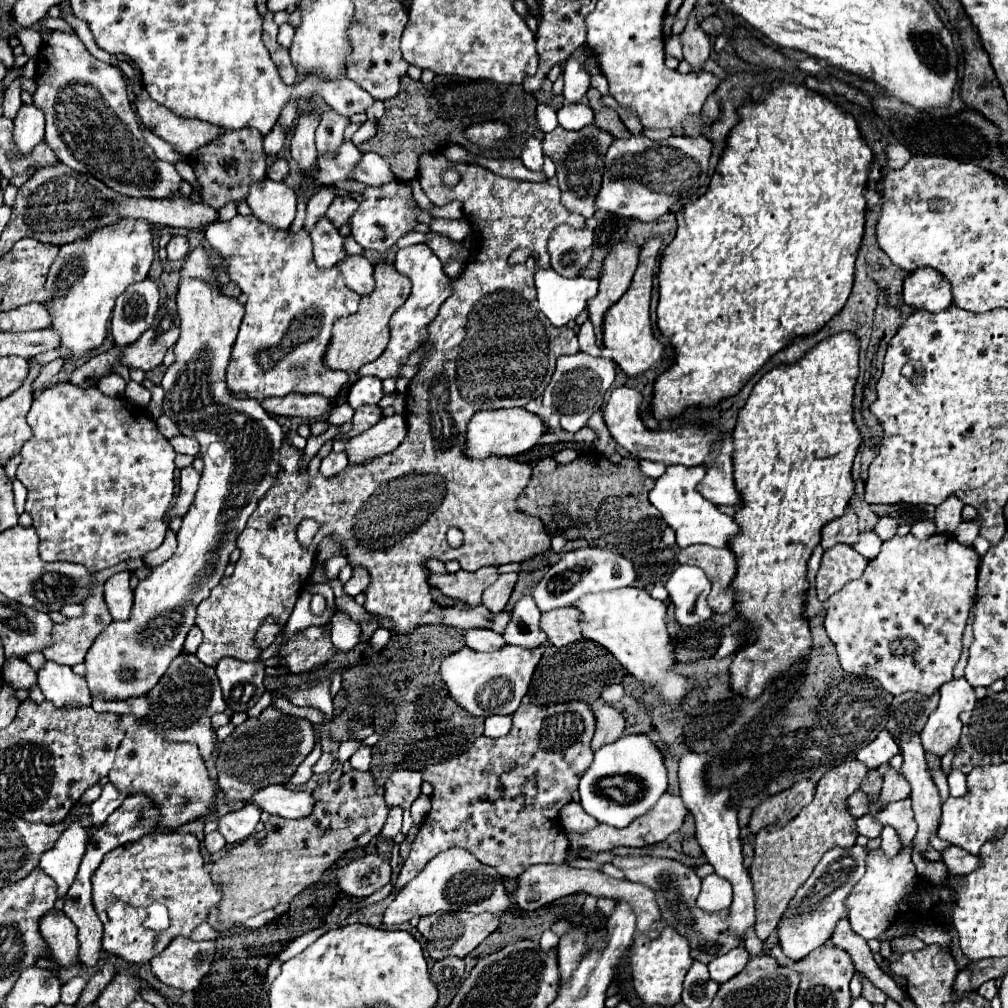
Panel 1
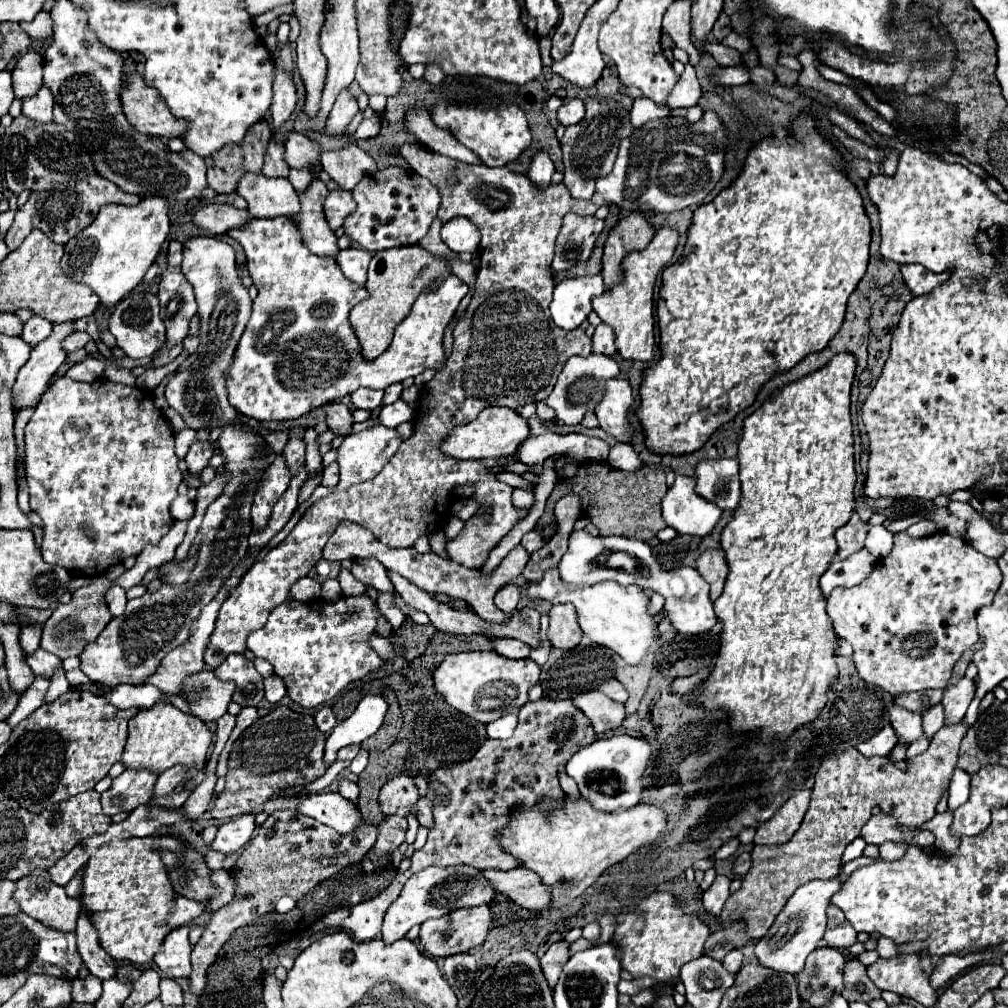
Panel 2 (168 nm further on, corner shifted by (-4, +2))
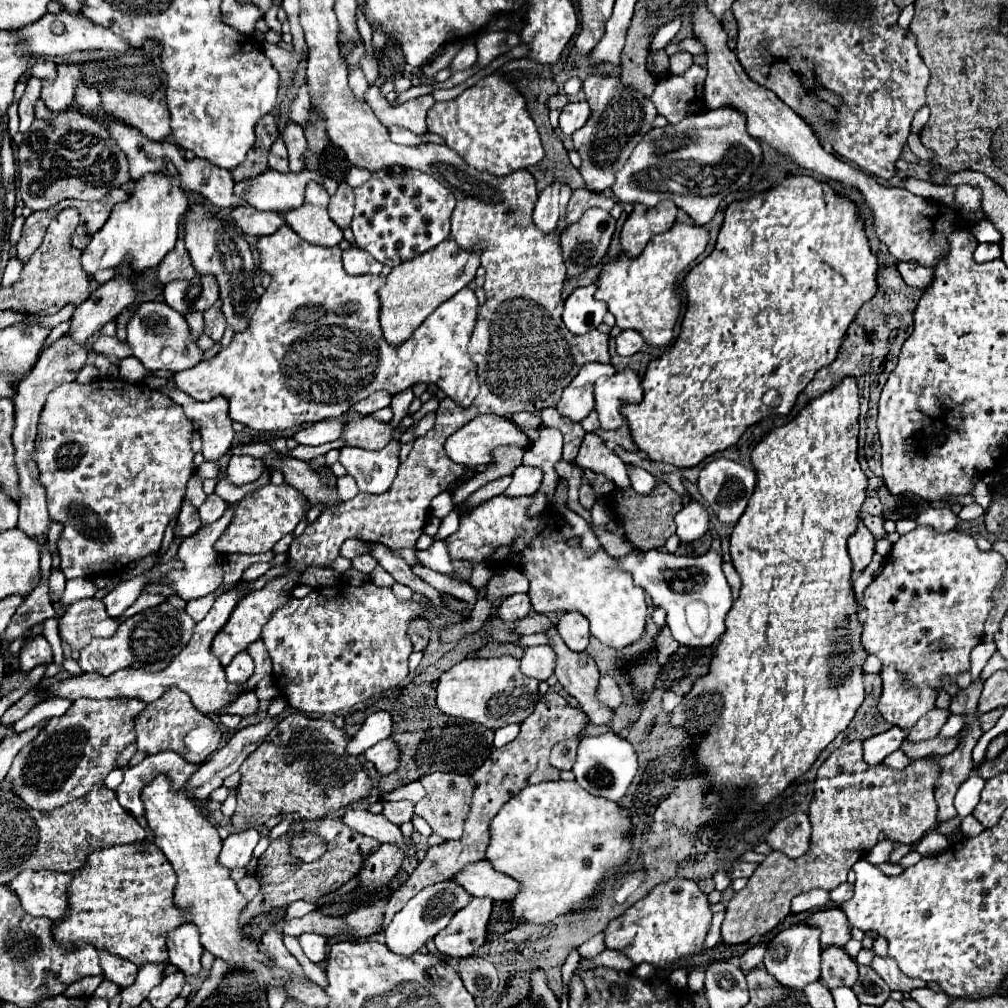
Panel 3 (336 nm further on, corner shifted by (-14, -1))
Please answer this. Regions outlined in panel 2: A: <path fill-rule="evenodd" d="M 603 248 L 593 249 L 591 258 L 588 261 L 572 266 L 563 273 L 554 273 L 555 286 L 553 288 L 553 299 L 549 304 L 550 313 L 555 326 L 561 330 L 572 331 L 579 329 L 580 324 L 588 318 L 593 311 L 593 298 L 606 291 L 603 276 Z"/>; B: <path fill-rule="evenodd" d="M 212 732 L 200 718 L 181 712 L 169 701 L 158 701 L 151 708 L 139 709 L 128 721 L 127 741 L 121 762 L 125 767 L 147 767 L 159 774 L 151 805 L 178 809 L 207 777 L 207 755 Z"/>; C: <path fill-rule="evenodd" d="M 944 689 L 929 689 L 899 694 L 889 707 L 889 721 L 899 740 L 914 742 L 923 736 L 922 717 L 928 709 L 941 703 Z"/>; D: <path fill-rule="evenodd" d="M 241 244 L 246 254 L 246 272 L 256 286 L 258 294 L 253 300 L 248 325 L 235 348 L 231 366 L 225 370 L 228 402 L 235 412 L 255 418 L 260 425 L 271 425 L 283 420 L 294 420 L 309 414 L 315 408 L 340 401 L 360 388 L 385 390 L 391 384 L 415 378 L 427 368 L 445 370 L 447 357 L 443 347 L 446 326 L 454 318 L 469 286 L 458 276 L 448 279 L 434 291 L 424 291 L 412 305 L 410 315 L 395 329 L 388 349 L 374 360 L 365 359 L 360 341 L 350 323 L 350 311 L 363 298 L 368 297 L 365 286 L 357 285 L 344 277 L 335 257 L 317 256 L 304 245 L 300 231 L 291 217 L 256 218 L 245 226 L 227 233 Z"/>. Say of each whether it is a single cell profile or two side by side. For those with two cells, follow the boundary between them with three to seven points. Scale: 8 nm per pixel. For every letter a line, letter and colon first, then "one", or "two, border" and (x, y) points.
A: two, border (600, 274), (596, 273), (594, 275), (578, 277), (566, 276), (556, 280)
B: two, border (205, 764), (200, 766), (176, 764), (168, 767), (159, 775)
C: two, border (894, 703), (908, 709), (921, 714)
D: one

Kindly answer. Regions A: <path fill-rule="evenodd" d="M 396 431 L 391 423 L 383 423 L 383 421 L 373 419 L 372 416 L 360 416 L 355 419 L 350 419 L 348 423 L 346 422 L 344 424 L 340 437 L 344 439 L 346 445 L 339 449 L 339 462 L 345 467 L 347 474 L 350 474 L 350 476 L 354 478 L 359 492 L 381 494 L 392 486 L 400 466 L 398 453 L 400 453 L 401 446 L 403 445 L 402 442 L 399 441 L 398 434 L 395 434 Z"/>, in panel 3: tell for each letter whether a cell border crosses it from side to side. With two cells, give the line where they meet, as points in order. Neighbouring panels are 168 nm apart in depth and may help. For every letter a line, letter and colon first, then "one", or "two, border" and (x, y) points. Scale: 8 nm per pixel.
A: two, border (395, 434), (385, 445), (375, 450), (346, 445)

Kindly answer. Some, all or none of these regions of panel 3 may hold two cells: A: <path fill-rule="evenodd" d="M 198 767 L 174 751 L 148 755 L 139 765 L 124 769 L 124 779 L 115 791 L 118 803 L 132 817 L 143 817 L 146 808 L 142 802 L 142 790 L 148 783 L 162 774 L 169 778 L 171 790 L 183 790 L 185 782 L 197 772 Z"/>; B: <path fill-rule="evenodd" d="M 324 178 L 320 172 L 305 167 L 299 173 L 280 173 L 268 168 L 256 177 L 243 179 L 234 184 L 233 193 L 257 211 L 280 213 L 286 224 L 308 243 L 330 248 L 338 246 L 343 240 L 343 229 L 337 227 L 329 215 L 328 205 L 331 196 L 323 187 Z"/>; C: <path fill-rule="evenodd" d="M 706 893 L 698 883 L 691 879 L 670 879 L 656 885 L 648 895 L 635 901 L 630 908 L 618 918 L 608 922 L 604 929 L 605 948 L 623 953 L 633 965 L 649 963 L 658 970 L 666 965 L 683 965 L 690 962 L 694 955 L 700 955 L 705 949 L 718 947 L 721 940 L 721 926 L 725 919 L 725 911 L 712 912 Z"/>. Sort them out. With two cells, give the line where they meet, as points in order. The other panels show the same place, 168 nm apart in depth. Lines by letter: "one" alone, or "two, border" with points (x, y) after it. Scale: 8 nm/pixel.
A: one
B: two, border (322, 184), (310, 181), (304, 187), (303, 203), (287, 211), (283, 216)
C: two, border (713, 914), (702, 942), (705, 948)

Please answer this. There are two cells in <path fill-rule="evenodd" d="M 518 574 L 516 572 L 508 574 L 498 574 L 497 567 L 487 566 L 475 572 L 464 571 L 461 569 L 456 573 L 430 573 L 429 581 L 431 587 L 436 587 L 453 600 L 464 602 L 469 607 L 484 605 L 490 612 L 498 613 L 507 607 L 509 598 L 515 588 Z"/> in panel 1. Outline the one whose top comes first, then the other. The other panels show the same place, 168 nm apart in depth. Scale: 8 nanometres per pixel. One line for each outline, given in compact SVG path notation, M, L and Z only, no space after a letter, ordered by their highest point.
M487 566L475 572L461 569L456 573L430 573L431 587L436 587L453 600L464 602L469 607L481 605L481 596L484 589L497 580L497 567Z
M516 572L500 574L492 585L484 589L481 605L490 612L498 613L507 607L509 598L515 588L518 574Z

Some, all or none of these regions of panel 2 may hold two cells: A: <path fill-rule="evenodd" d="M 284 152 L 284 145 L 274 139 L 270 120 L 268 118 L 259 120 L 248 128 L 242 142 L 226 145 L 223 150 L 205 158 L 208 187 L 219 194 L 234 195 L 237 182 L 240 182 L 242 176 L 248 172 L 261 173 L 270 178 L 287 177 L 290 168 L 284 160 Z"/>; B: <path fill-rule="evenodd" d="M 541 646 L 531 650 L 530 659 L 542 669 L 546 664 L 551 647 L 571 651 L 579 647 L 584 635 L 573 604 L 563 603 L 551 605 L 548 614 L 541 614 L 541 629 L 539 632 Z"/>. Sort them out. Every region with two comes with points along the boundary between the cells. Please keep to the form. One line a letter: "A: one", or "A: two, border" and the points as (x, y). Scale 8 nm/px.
A: two, border (273, 138), (267, 143), (265, 148), (261, 172)
B: two, border (547, 614), (548, 626), (546, 628), (546, 636), (551, 646)

